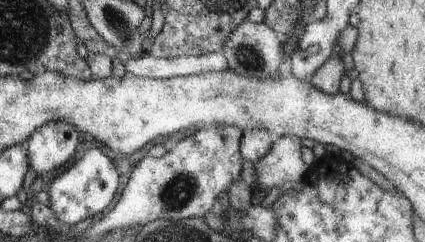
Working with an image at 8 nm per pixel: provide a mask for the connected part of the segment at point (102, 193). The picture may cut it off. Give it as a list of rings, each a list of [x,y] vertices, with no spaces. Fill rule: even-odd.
[[[88,148],[84,156],[75,162],[74,166],[61,176],[56,176],[48,184],[49,206],[54,217],[64,225],[79,224],[82,220],[94,216],[114,200],[114,194],[118,190],[119,175],[117,166],[101,148]]]

